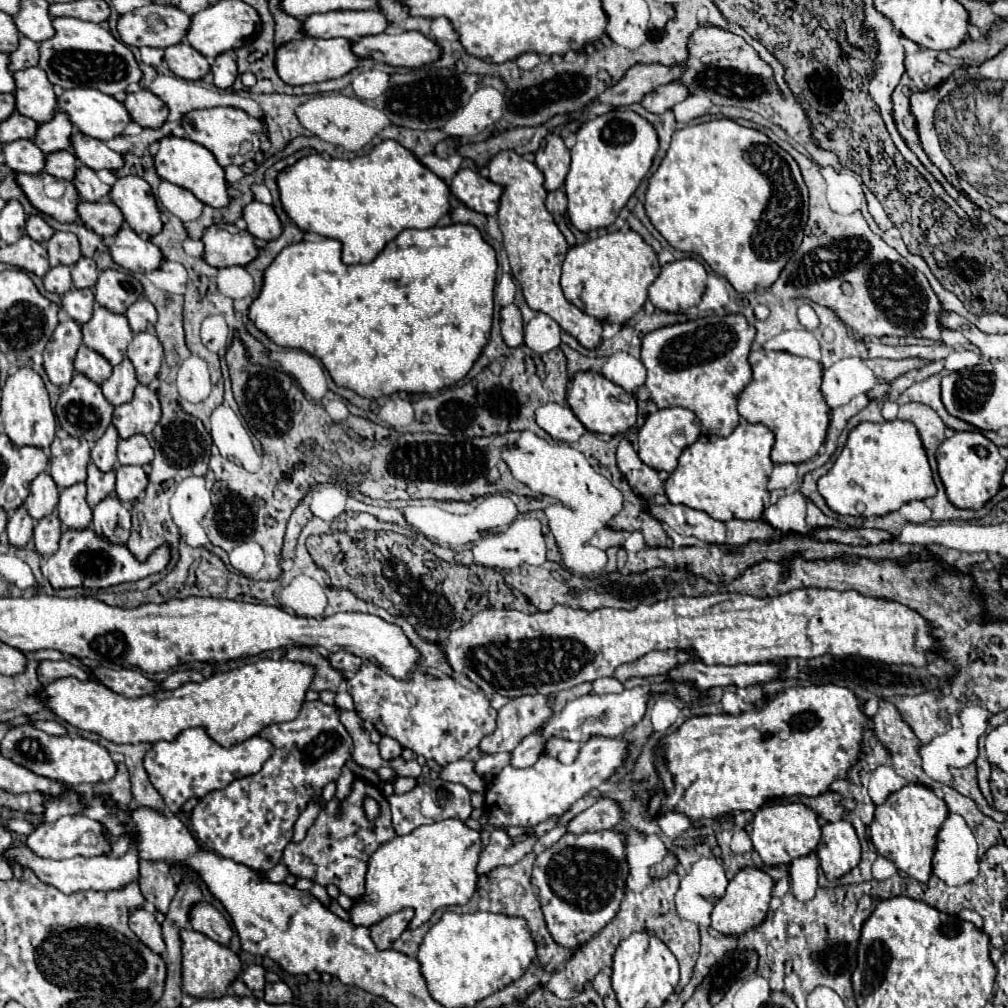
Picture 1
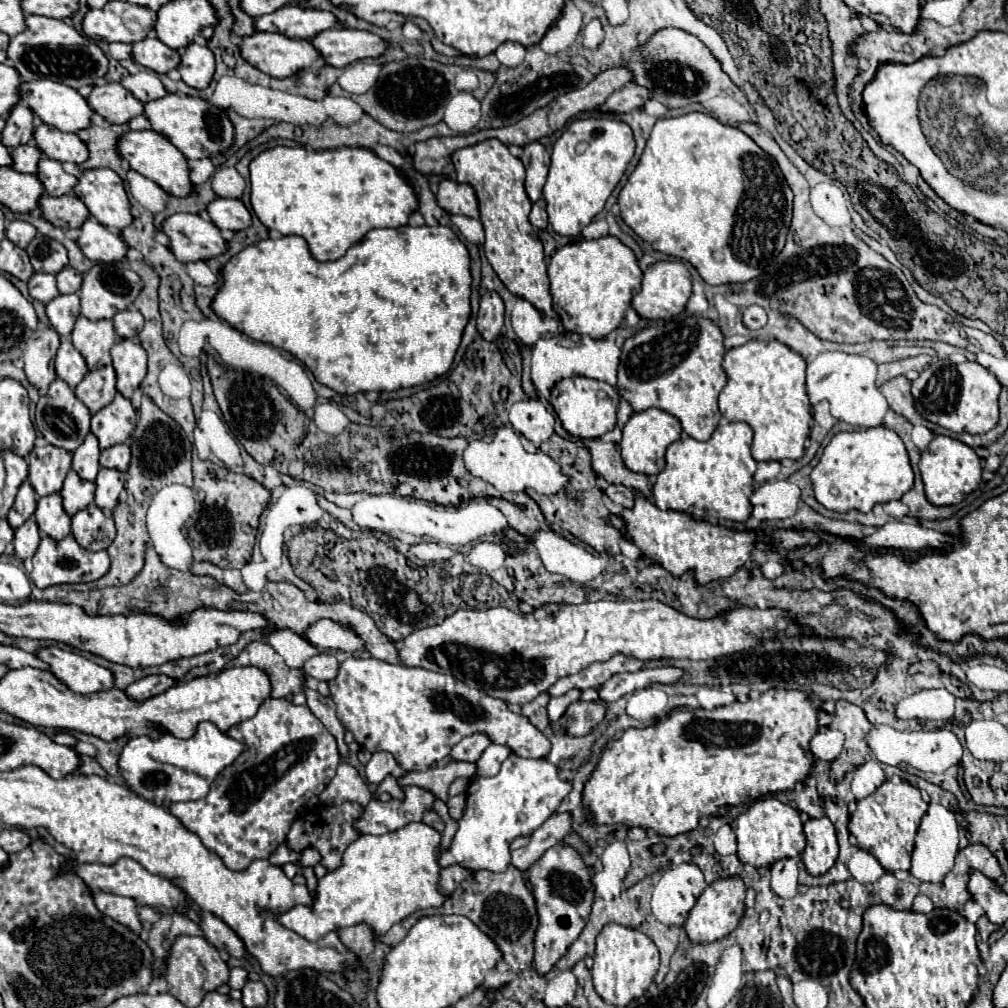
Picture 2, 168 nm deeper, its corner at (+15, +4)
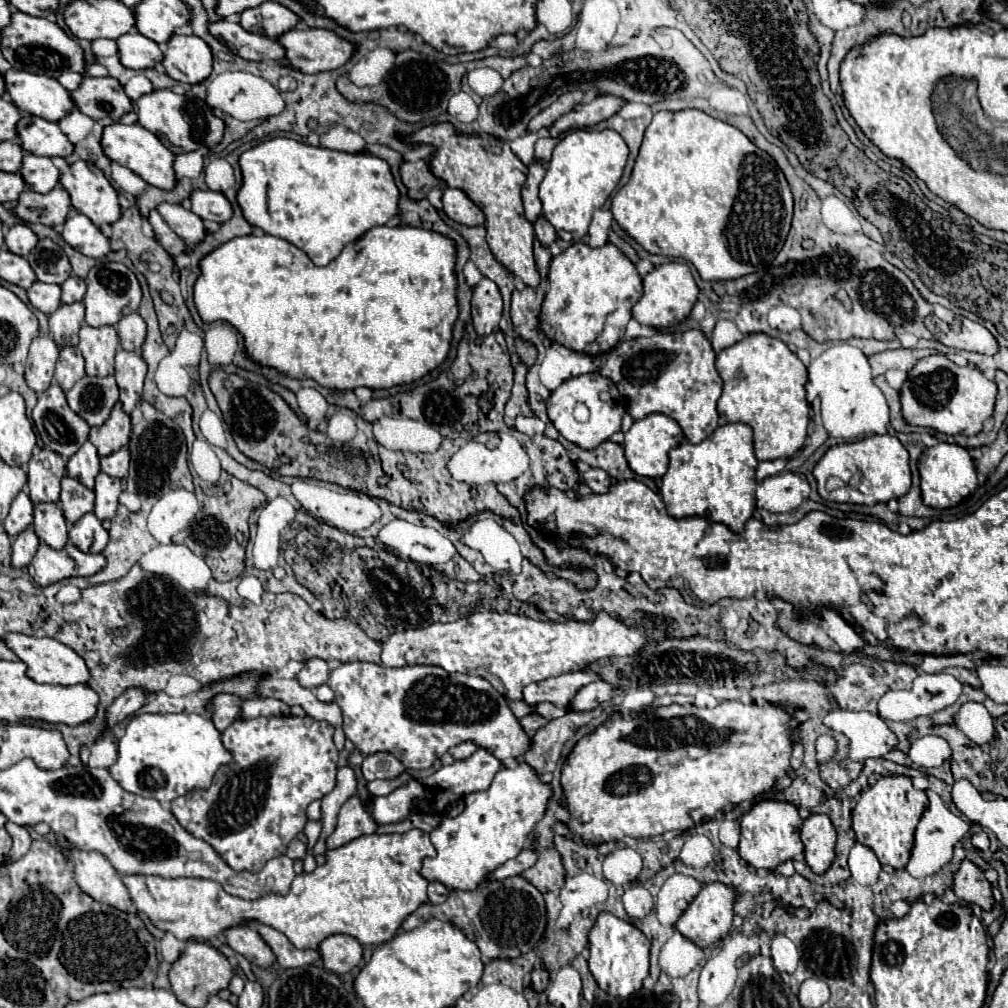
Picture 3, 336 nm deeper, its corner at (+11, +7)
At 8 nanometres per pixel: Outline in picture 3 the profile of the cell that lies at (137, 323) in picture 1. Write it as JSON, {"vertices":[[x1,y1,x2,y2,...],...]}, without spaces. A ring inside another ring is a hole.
{"vertices":[[138,313,124,315,124,319,116,323,116,331,120,337,122,349,126,351,138,351,146,339,146,323]]}

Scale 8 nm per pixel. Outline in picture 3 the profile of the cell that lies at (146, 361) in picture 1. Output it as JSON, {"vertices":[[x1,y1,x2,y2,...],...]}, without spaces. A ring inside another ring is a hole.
{"vertices":[[120,349,116,353,116,381,120,387,120,401,126,413,132,413,136,401,142,397,144,377,146,361,136,351]]}

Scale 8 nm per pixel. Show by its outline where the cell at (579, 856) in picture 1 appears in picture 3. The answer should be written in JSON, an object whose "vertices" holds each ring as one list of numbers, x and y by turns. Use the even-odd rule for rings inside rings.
{"vertices":[[536,967,532,971,532,977,530,977,530,983,532,983,532,989,534,991,544,991,548,987,548,981,550,981,550,975,544,967]]}

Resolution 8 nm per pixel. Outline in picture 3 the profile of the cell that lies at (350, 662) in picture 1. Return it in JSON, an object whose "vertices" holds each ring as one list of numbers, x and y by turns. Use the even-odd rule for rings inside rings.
{"vertices":[[308,659,296,679,300,681,300,685,314,689,314,687,324,685,328,681,328,677,330,677,330,669,324,659]]}

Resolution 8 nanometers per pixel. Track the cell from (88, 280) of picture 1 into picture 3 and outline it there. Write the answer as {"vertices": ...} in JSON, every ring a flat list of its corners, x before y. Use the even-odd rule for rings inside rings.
{"vertices":[[70,275,64,283,62,283,62,301,64,303,74,303,74,301,80,301,86,293,86,283,84,279,76,277,76,275]]}

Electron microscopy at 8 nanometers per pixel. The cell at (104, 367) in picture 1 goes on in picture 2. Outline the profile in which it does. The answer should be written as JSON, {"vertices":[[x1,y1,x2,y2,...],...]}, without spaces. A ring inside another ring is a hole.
{"vertices":[[70,338,62,340,54,366,56,366,56,376,62,378,70,388,74,388,84,378,84,374,88,374,88,366,82,354,72,346]]}

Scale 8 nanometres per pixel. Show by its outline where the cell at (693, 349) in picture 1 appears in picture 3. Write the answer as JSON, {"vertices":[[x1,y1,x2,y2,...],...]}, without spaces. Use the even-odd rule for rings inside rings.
{"vertices":[[688,329,682,333,670,333,670,331,656,331,650,337,642,339,630,339,624,341,608,355,608,363,604,365,604,371,600,371,604,377,612,379,618,387,618,391,628,401,628,413,634,419,642,419,650,413,664,413,672,417,684,431,690,443,702,443,712,435,712,431,718,427,718,411,716,401,722,395,722,377,716,371,716,351,712,347,710,337,702,329]]}

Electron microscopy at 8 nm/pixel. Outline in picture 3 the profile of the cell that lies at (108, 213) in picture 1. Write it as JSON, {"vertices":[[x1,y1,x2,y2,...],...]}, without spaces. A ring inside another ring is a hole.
{"vertices":[[56,187,50,193,36,193,32,189,22,191,14,213,28,223,42,223,48,227,62,227,72,211,72,201,64,187]]}

